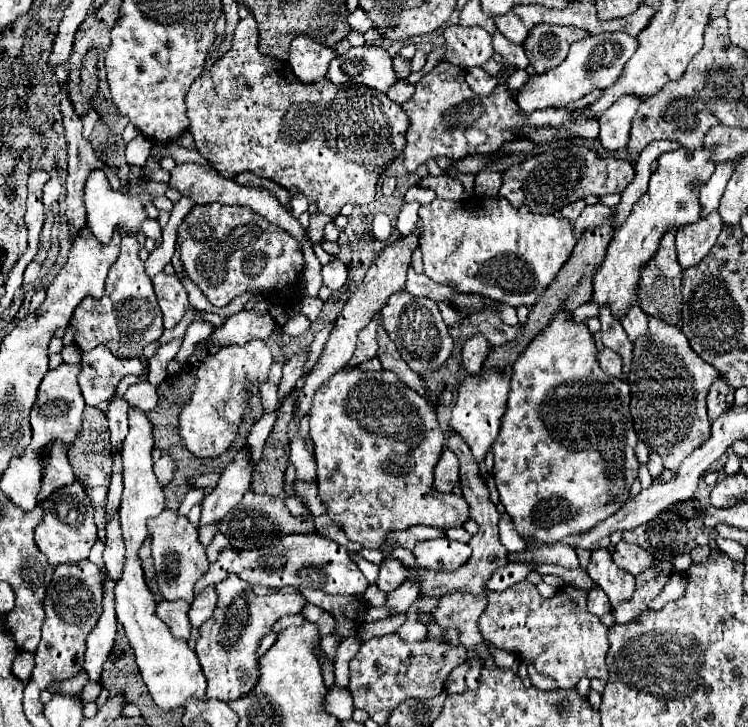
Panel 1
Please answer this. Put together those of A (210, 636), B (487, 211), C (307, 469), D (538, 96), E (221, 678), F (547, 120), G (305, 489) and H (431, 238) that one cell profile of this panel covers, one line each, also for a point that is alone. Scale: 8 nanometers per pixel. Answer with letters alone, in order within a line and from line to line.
A E
B H
C
D
F
G

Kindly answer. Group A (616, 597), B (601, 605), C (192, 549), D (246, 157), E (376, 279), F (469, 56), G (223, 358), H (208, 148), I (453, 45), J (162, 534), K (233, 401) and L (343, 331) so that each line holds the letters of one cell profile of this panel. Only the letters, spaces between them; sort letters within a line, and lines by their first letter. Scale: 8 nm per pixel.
A
B
C J
D H
E L
F I
G K

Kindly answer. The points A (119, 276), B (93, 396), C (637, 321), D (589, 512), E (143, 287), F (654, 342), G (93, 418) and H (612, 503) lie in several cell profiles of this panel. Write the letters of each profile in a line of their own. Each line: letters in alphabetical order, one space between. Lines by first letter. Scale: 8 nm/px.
A E
B
C
D H
F
G

